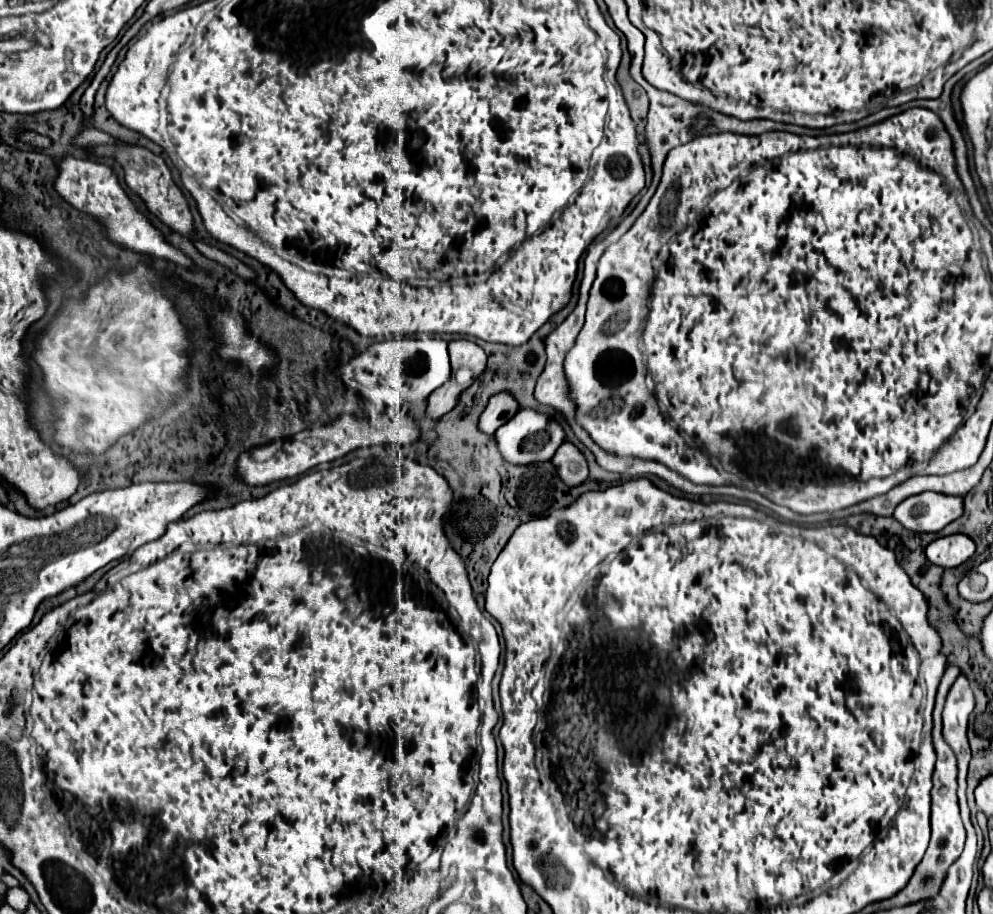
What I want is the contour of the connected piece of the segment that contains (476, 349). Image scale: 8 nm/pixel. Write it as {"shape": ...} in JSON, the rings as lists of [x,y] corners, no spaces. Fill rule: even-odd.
{"shape":[[[452,340],[448,344],[448,352],[452,362],[452,374],[456,374],[462,366],[468,366],[474,372],[474,378],[478,378],[486,368],[484,350],[470,340]]]}

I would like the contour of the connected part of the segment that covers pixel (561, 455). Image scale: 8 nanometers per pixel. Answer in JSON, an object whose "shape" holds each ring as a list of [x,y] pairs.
{"shape":[[[564,442],[556,450],[552,464],[554,468],[558,468],[558,476],[562,478],[562,482],[566,482],[570,488],[582,484],[588,478],[588,464],[580,450],[570,442]]]}

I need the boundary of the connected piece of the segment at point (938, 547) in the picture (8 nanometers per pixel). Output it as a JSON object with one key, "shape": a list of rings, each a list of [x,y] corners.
{"shape":[[[952,534],[944,538],[936,538],[925,550],[929,562],[942,568],[956,568],[966,562],[976,552],[972,538],[966,534]]]}

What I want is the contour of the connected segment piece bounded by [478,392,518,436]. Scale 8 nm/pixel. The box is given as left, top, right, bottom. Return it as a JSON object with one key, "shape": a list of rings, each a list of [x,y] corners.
{"shape":[[[500,392],[488,400],[488,406],[478,420],[478,428],[482,428],[482,432],[492,436],[496,428],[506,424],[516,412],[518,412],[518,402],[508,392]]]}

